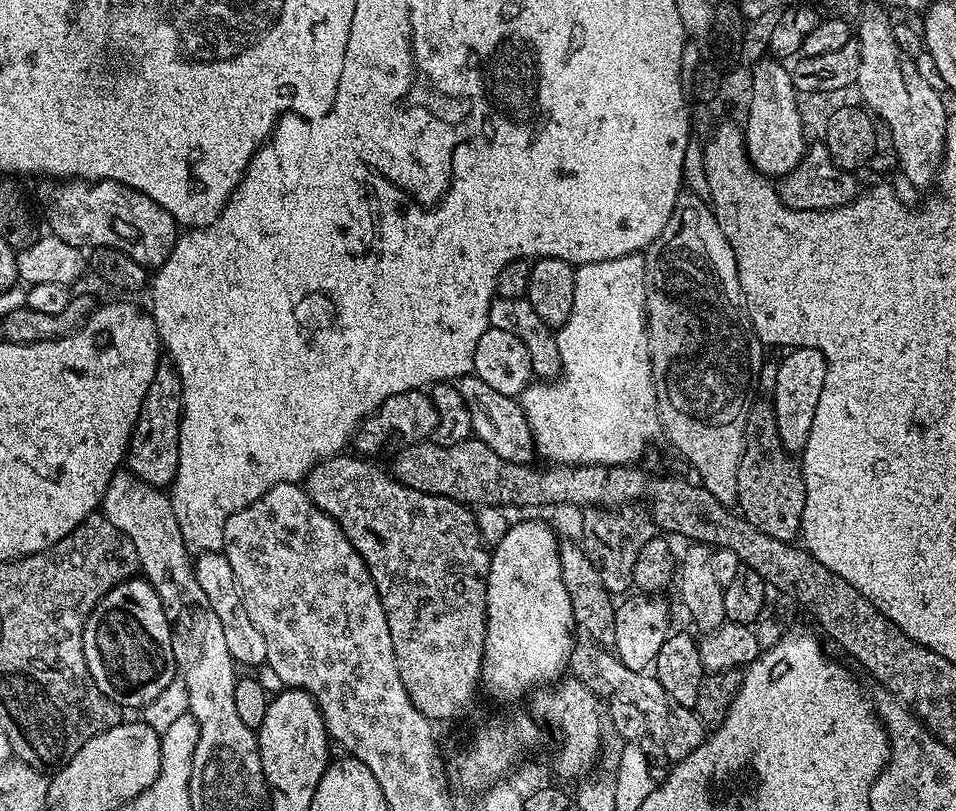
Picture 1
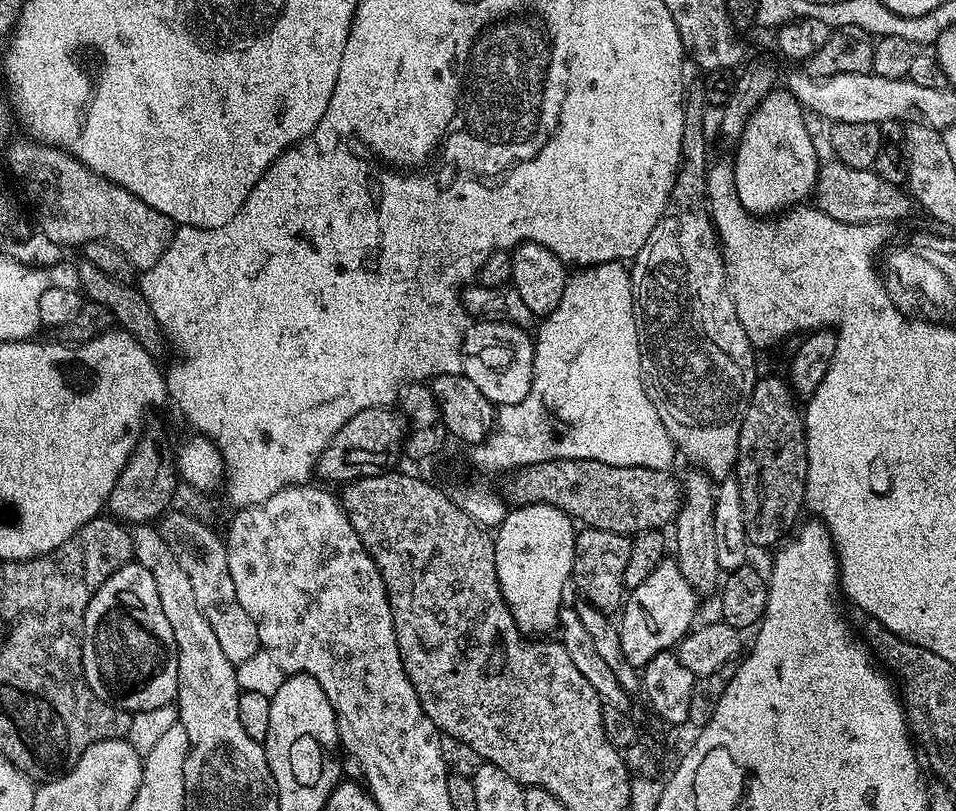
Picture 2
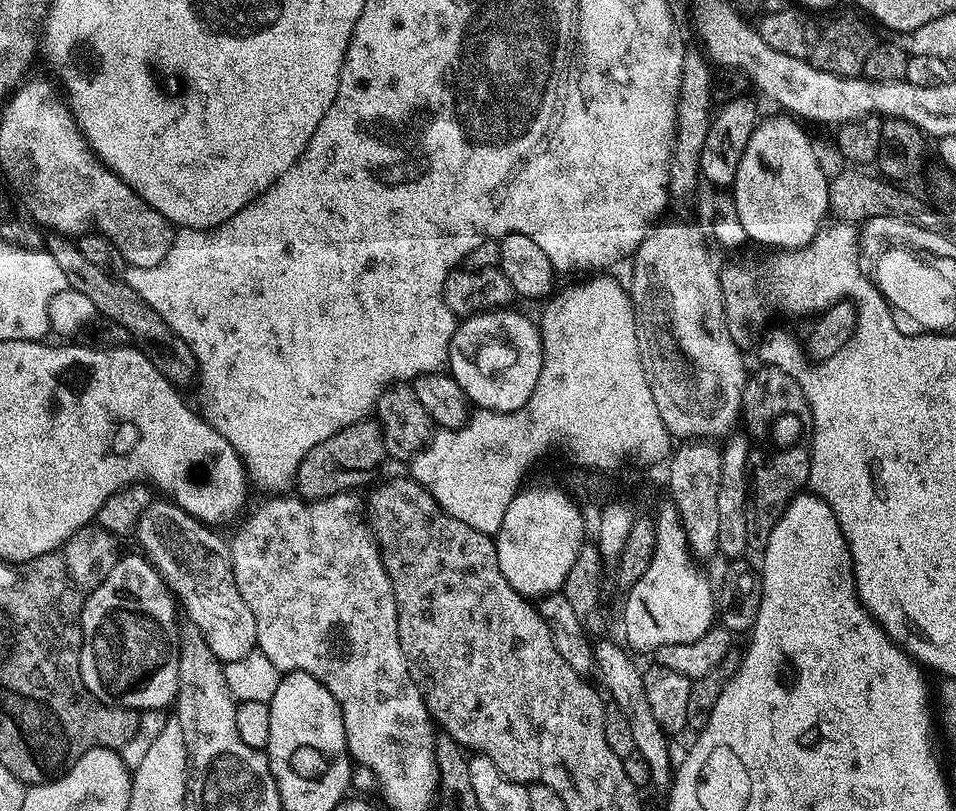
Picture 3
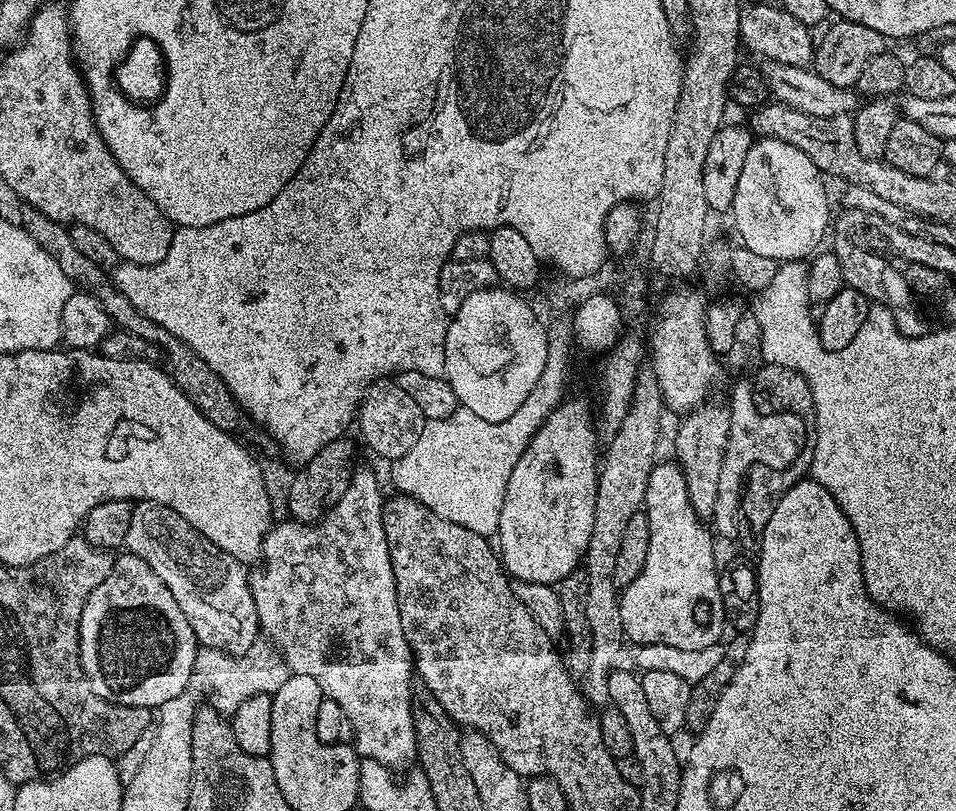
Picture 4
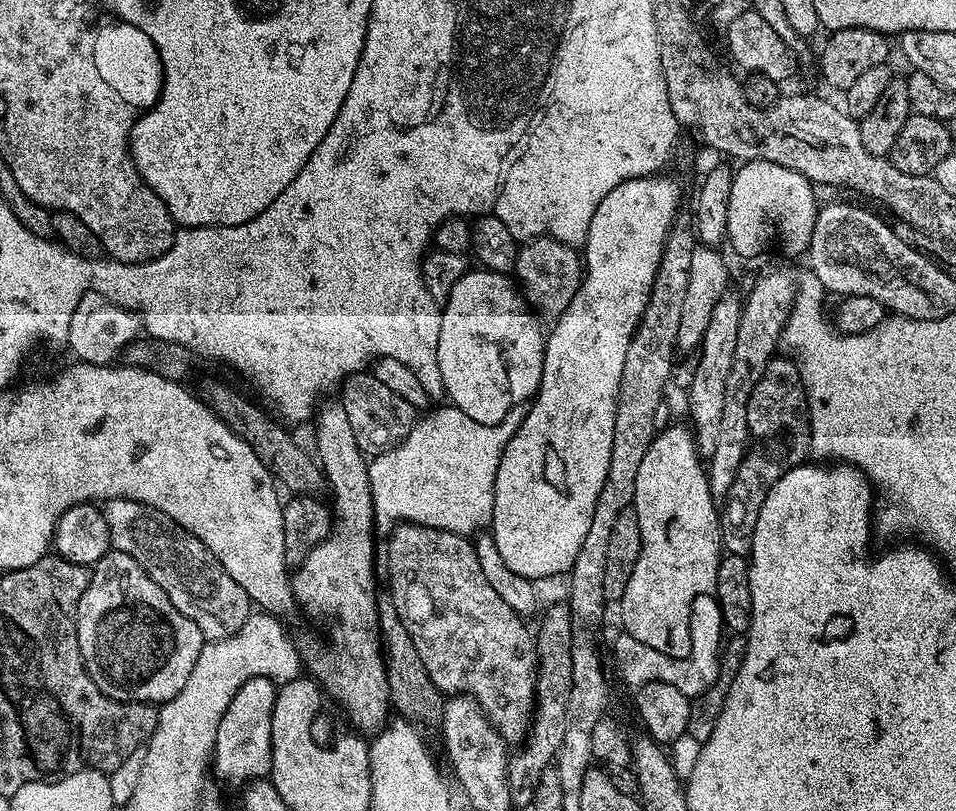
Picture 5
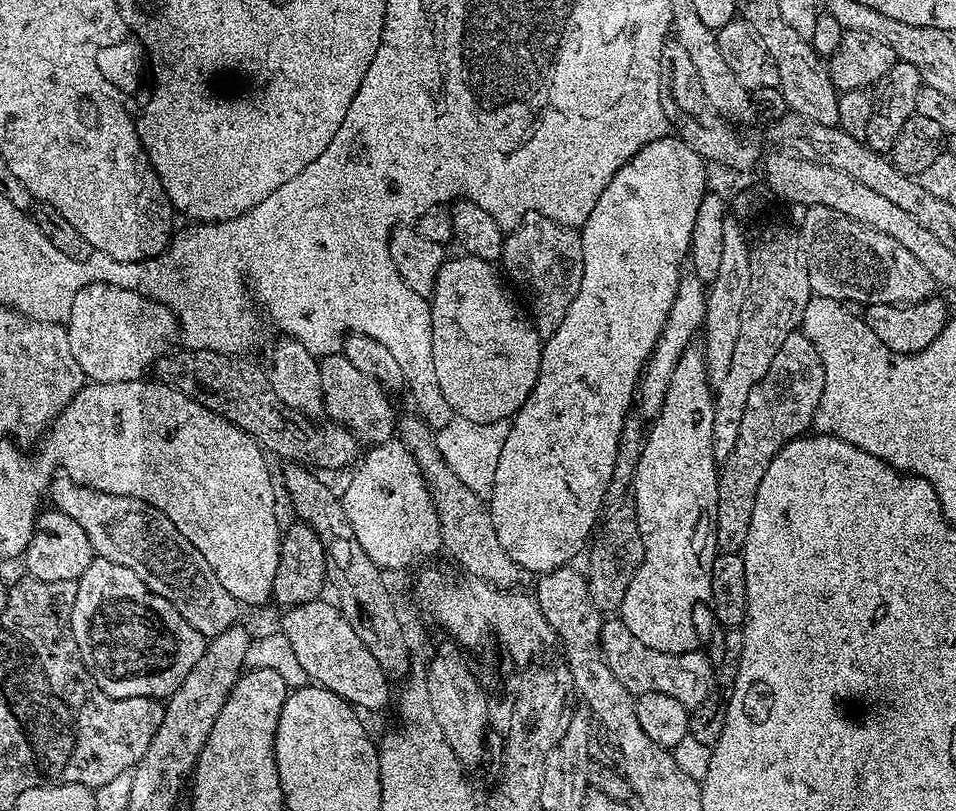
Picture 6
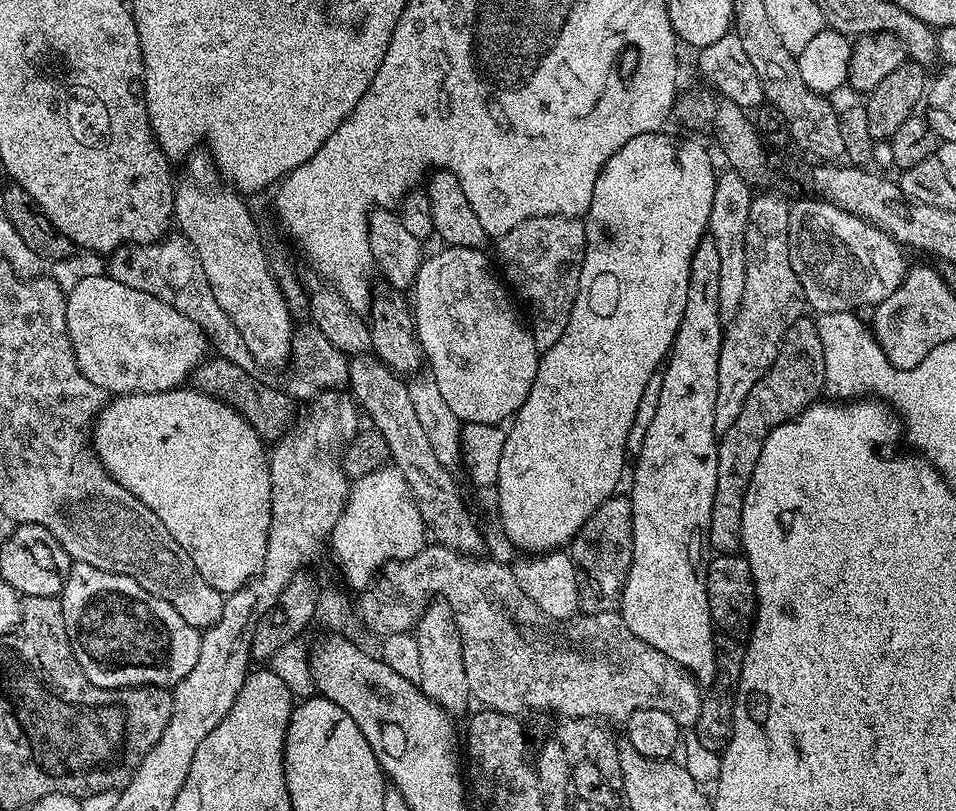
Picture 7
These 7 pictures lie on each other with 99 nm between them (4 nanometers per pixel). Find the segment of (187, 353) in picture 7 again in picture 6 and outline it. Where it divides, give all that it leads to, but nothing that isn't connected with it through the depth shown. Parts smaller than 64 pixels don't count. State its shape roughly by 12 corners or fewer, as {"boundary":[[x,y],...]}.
{"boundary":[[109,284],[74,294],[70,351],[89,381],[145,379],[173,347],[165,304]]}

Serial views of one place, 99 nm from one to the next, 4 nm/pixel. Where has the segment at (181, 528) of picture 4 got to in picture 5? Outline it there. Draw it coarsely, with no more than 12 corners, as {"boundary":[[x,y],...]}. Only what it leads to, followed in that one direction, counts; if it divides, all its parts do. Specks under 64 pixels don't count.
{"boundary":[[140,500],[102,511],[205,638],[242,630],[248,596],[197,536]]}

